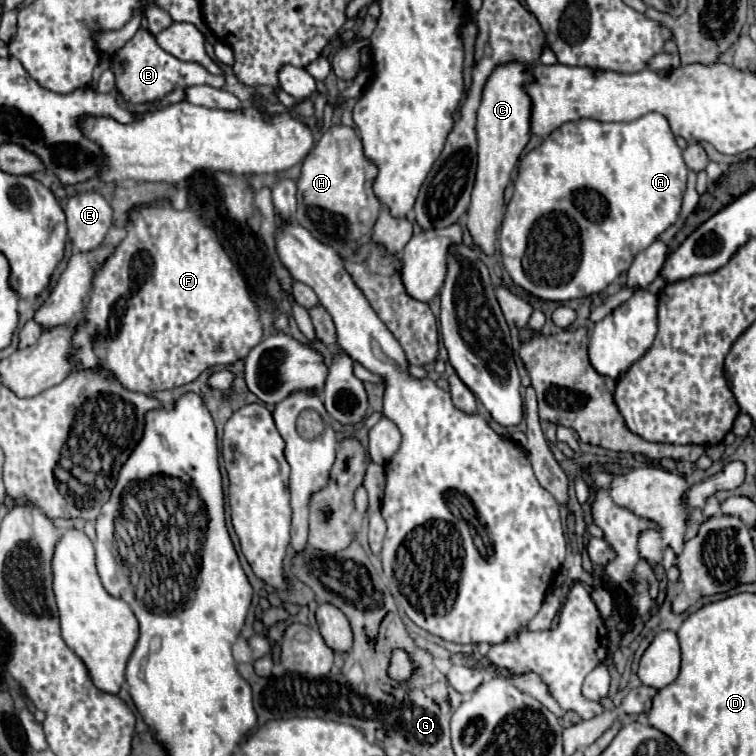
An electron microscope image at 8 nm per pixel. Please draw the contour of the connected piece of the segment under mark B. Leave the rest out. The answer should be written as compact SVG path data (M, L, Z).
M139 29L131 41L127 41L119 51L115 51L111 71L115 75L115 89L121 93L121 97L133 105L147 103L149 111L165 109L169 105L179 103L181 99L185 101L187 87L193 85L223 87L225 83L221 75L211 75L203 65L181 61L171 53L163 51L147 29Z

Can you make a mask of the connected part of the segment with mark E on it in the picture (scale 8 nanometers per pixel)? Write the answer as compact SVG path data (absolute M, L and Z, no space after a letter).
M81 193L65 207L69 239L79 251L99 247L113 225L113 209L99 193Z

